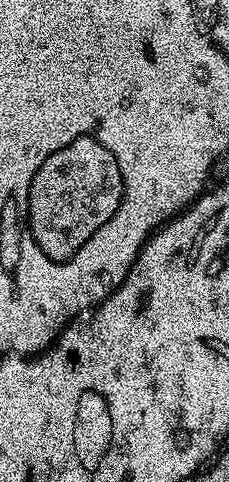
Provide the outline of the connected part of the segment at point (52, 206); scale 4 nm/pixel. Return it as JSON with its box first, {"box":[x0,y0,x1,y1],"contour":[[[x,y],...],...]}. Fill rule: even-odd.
{"box":[28,137,125,233],"contour":[[[79,137],[74,143],[54,151],[54,155],[38,167],[38,175],[34,175],[28,192],[28,228],[36,233],[47,225],[58,231],[91,227],[95,221],[104,221],[104,217],[112,217],[118,211],[125,192],[118,163],[114,155],[106,151],[104,142]]]}

